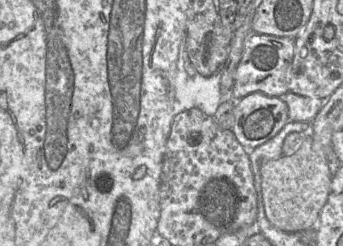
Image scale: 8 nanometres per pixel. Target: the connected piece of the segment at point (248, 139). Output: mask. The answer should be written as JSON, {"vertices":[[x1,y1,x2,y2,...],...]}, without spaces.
{"vertices":[[253,92,235,101,232,132,243,147,256,148,288,122,288,107,279,97]]}

